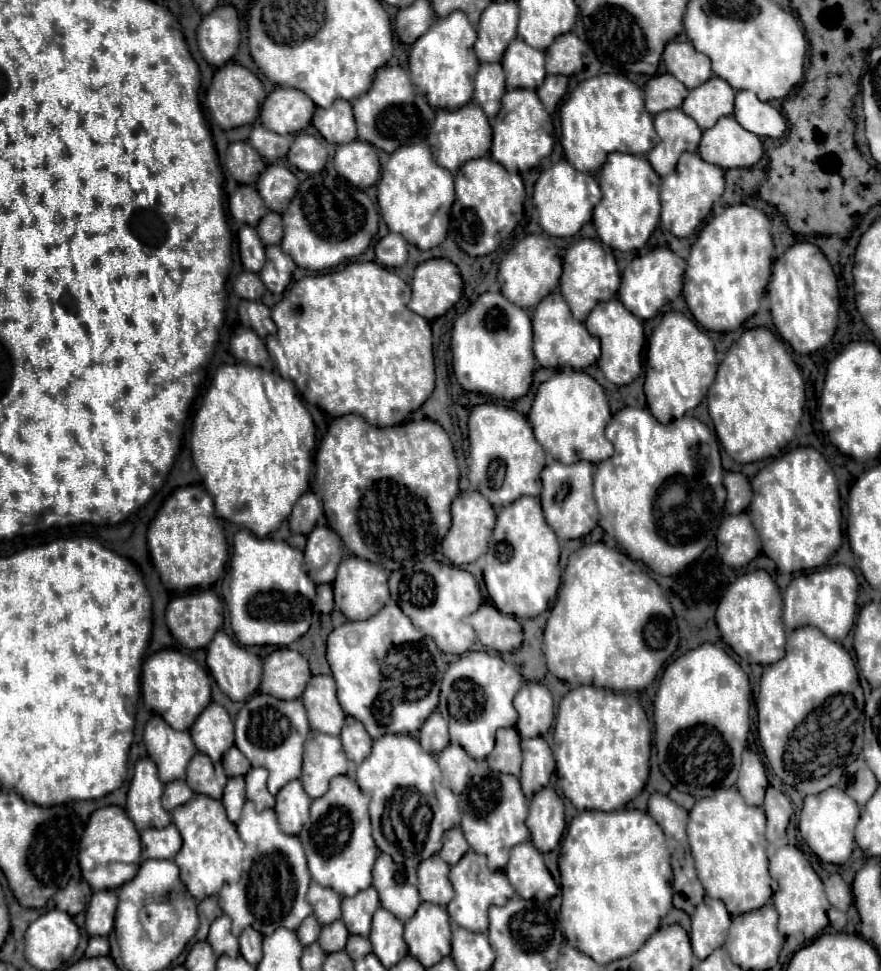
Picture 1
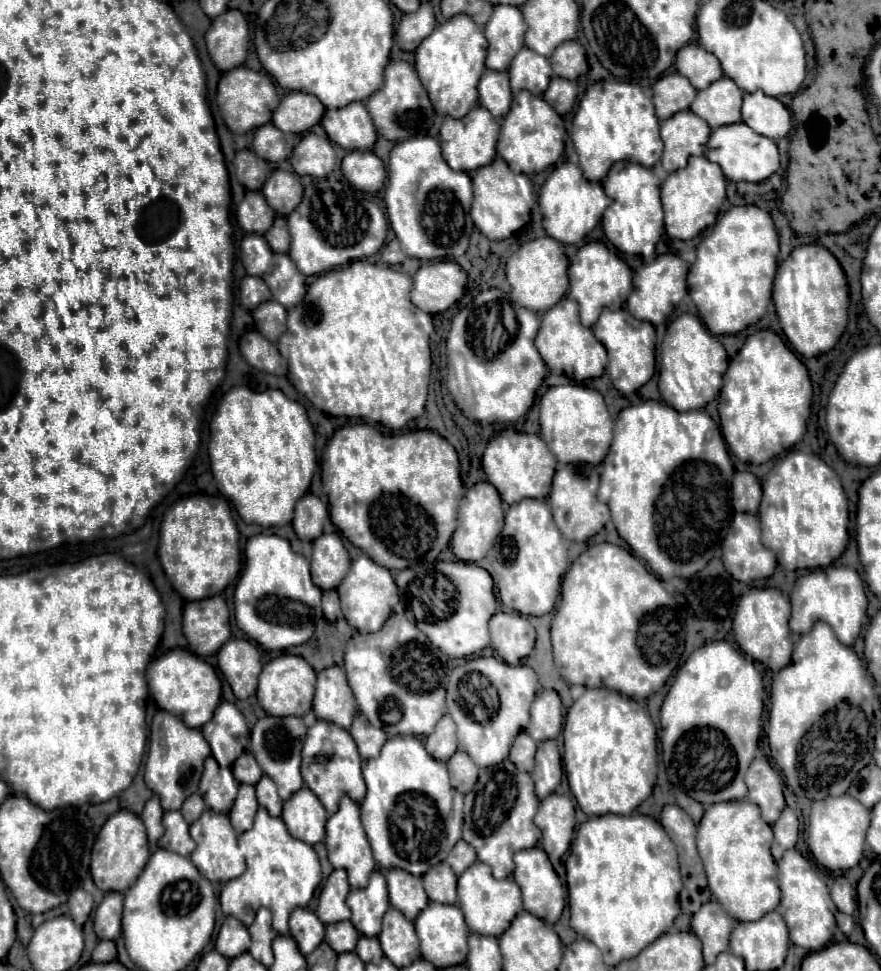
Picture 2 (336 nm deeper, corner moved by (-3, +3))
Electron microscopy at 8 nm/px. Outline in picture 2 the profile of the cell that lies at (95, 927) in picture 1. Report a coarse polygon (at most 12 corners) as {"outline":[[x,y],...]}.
{"outline":[[108,892],[94,912],[100,940],[120,936],[124,894]]}

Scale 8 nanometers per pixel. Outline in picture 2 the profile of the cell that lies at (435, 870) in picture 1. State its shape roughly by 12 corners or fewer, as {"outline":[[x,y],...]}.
{"outline":[[446,862],[422,876],[432,902],[456,904],[456,876]]}

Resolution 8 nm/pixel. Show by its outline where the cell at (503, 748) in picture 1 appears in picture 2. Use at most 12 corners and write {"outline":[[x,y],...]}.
{"outline":[[520,732],[510,748],[510,760],[522,772],[532,772],[536,742]]}

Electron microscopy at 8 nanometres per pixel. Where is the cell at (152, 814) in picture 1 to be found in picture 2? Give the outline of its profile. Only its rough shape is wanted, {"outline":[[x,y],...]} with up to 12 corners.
{"outline":[[152,796],[140,816],[152,846],[162,838],[160,800]]}

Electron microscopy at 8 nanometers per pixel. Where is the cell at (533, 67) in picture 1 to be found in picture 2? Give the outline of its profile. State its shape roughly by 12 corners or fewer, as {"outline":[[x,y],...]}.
{"outline":[[526,46],[512,60],[514,94],[528,90],[540,96],[548,88],[548,58]]}

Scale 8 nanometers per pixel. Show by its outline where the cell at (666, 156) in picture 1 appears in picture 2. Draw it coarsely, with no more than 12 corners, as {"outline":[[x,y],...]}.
{"outline":[[694,112],[664,120],[662,166],[684,168],[704,154],[710,126]]}

